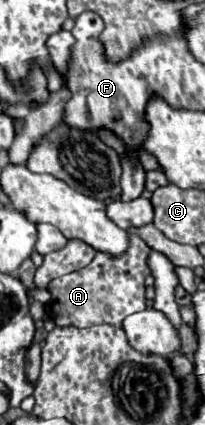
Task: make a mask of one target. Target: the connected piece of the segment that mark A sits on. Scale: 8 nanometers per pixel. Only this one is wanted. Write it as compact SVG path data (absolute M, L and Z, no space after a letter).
M134 233L128 237L128 249L120 257L112 257L108 253L96 253L90 265L80 271L56 277L48 283L50 303L46 305L46 313L58 327L92 327L100 323L108 323L112 327L122 327L122 321L136 311L146 309L144 297L144 279L150 273L148 267L150 247Z

